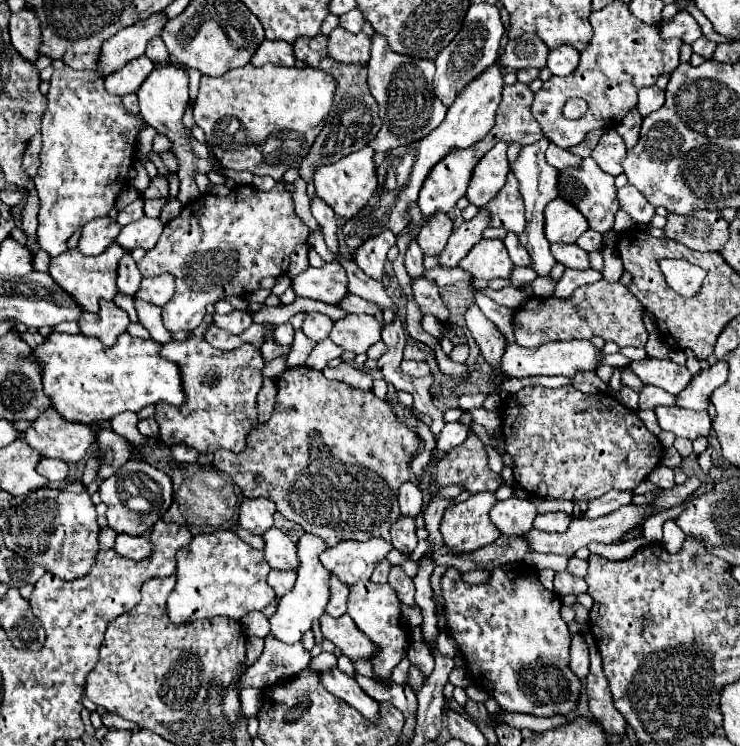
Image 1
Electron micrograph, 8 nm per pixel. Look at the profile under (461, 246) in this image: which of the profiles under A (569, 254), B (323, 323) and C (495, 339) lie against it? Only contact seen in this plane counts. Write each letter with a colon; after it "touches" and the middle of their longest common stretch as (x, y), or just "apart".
A: apart
B: apart
C: apart

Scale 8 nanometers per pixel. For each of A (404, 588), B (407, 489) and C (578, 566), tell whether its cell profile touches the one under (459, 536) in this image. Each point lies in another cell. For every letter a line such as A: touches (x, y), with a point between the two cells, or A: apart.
A: apart
B: apart
C: apart

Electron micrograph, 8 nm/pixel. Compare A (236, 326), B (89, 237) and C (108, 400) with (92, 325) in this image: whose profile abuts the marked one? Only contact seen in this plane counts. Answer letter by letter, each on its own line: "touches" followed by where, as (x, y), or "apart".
A: apart
B: apart
C: touches (102, 342)

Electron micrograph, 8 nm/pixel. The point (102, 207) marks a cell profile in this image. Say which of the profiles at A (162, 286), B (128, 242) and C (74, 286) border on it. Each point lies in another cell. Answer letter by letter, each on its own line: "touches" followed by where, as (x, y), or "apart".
A: apart
B: apart
C: touches (60, 253)

